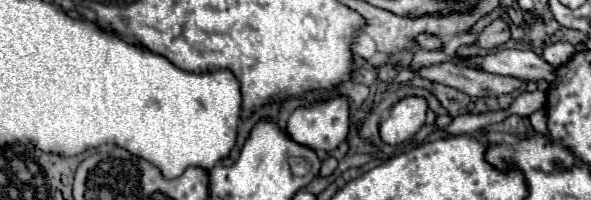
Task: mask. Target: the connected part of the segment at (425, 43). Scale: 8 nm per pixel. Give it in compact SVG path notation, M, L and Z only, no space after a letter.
M419 36L421 50L443 50L443 40L439 36Z

